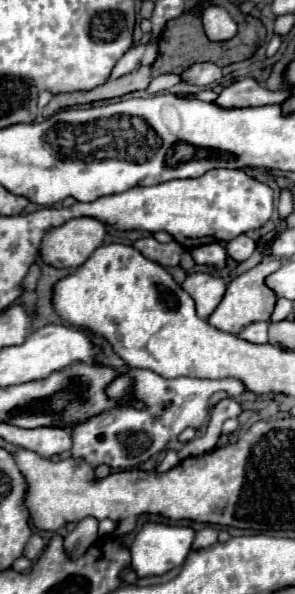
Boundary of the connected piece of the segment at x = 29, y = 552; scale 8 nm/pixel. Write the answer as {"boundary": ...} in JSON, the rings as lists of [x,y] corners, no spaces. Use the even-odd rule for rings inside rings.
{"boundary":[[[33,535],[25,547],[25,557],[29,557],[31,561],[35,561],[45,549],[45,543],[39,539],[39,535]]]}

